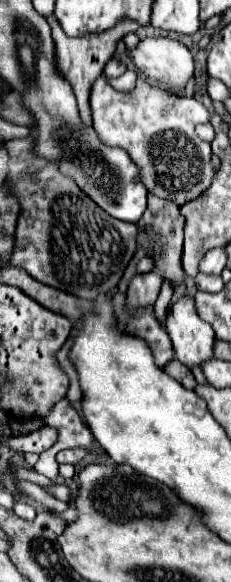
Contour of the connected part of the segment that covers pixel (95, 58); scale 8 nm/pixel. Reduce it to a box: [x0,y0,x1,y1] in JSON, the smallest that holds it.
[47,16,139,126]

